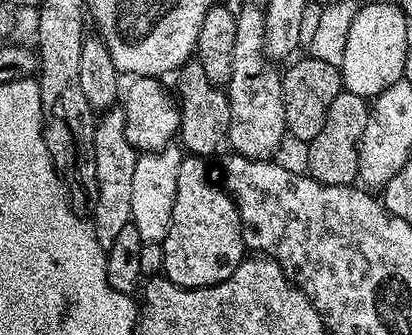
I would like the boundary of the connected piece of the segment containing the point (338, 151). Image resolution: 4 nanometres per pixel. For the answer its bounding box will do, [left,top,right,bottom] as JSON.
[306,92,371,185]

